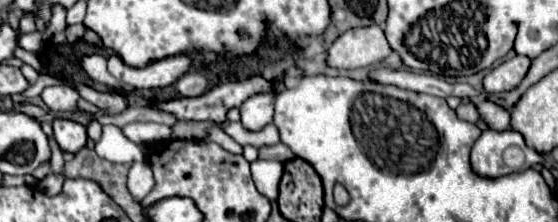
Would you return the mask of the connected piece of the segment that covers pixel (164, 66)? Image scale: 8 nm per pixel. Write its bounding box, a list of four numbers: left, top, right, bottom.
[107,54,193,90]

